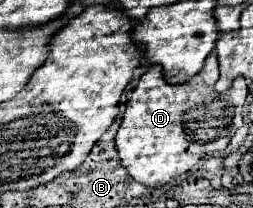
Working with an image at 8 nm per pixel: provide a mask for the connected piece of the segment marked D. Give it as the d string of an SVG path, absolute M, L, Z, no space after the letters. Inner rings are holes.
M151 66L139 78L115 136L121 164L135 182L147 188L163 186L169 180L185 174L199 158L209 156L213 146L209 146L209 142L197 142L197 138L189 138L189 130L185 130L185 108L193 98L205 98L209 92L213 92L213 86L201 82L199 78L179 86L167 84L159 66Z

